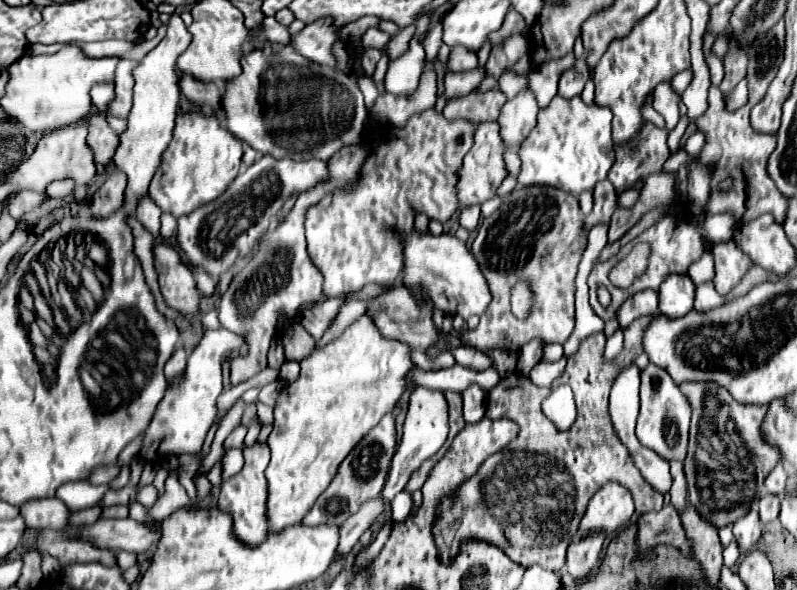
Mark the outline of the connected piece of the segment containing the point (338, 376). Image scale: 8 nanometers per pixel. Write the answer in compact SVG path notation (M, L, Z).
M364 315L348 325L340 337L332 339L320 351L310 353L300 363L298 381L284 389L284 397L278 397L274 429L268 437L272 451L266 469L268 533L280 533L284 527L300 523L330 485L346 455L396 407L404 391L412 385L408 377L414 369L410 355L410 345L382 337L372 317Z

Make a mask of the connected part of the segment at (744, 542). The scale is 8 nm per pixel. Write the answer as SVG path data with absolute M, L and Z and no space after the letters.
M750 509L742 519L738 519L734 523L734 537L740 545L742 553L748 553L760 539L760 519L758 519L758 511Z

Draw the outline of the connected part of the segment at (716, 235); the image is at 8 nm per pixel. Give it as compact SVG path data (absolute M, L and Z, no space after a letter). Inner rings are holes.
M732 213L708 215L708 217L704 219L704 227L706 227L708 237L710 237L714 243L720 243L720 241L732 239L734 229L736 229L736 221L734 221Z

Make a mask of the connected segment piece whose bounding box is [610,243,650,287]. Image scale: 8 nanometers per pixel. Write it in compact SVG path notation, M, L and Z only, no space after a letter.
M646 243L634 245L634 249L622 261L618 261L618 265L610 271L610 281L616 287L630 287L632 281L644 273L648 265L648 255L650 247Z

